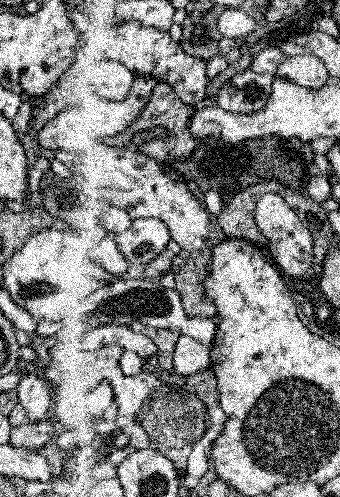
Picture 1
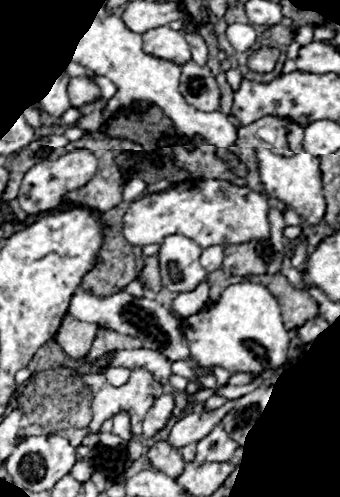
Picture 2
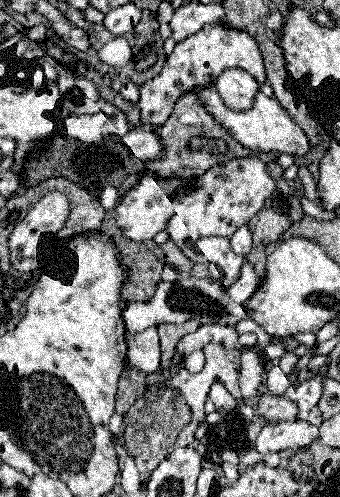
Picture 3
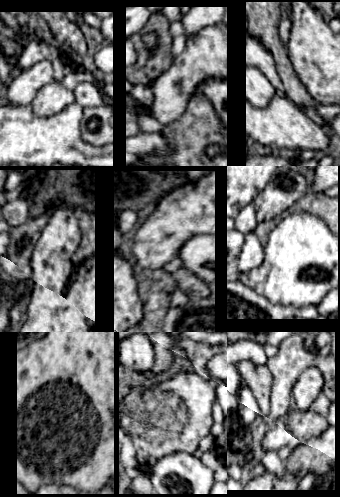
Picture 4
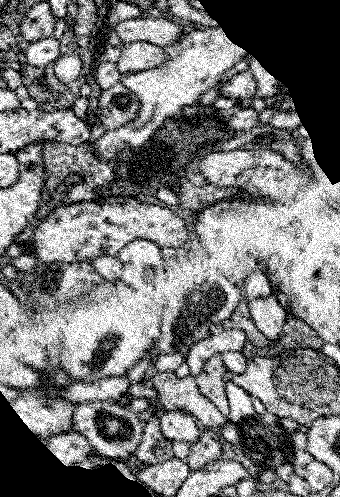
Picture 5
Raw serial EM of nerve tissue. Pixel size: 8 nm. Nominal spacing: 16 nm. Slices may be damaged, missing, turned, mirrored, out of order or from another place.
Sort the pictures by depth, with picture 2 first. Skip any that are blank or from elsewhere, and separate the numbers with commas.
2, 3, 1, 5, 4

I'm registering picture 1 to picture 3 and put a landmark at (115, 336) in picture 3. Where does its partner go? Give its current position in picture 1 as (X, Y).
(222, 346)

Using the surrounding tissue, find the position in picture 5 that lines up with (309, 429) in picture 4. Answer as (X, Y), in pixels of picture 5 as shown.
(206, 458)

